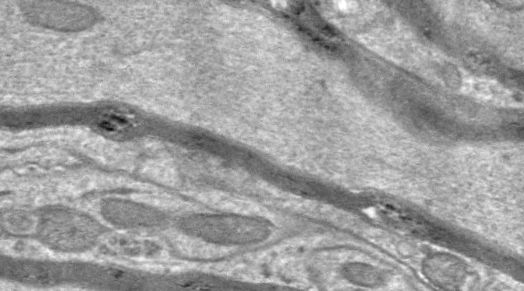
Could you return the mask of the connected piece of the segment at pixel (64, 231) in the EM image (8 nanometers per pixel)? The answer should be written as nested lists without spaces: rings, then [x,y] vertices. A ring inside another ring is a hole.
[[[66,208],[34,212],[42,212],[41,231],[37,237],[64,251],[90,247],[105,229],[93,218]]]

